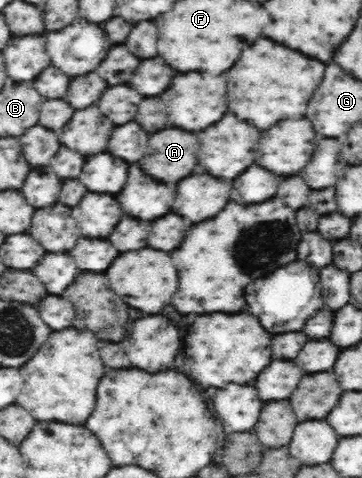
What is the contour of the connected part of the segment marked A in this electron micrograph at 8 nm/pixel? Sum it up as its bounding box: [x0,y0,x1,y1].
[139,128,199,182]

